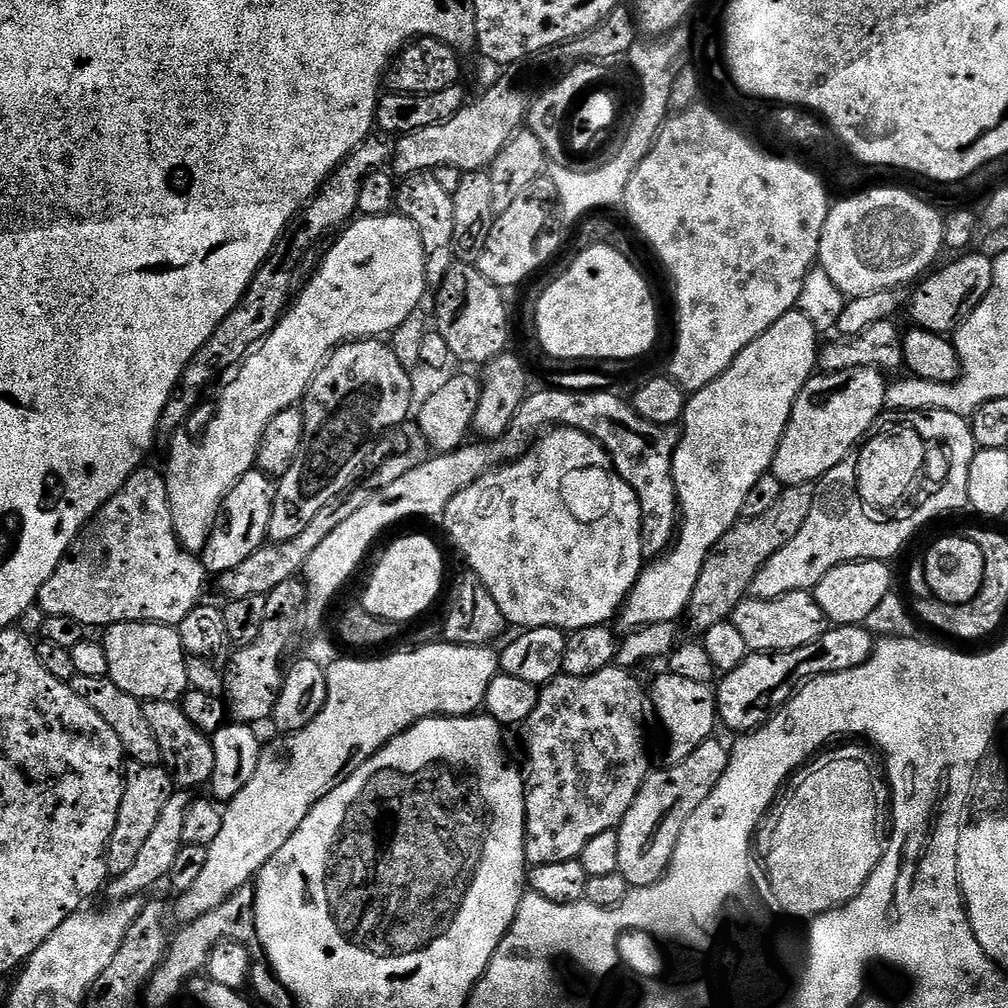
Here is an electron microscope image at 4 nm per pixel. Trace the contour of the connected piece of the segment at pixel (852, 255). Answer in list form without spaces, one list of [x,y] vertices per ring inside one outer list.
[[[872,188],[869,192],[860,192],[857,196],[850,197],[849,200],[840,200],[837,204],[835,201],[829,207],[828,217],[822,226],[818,266],[822,270],[826,270],[826,274],[830,274],[834,286],[838,286],[838,290],[842,290],[842,294],[846,298],[851,298],[862,294],[874,294],[878,290],[886,290],[887,288],[900,290],[905,287],[903,284],[909,283],[908,285],[911,285],[913,282],[919,281],[937,263],[935,260],[939,258],[940,252],[943,253],[944,251],[944,216],[941,213],[936,213],[926,201],[919,200],[914,193],[907,192],[904,188]]]

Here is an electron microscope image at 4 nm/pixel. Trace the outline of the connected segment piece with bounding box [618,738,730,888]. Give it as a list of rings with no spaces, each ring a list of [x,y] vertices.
[[[713,738],[702,742],[702,746],[698,746],[690,758],[668,764],[661,772],[649,771],[630,810],[626,810],[618,829],[618,871],[632,888],[657,884],[664,877],[682,834],[682,826],[686,826],[690,814],[702,806],[714,786],[718,786],[722,774],[726,774],[730,752],[718,740]]]

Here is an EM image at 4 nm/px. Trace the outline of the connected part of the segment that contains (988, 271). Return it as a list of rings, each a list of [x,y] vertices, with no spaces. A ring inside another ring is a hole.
[[[971,252],[952,258],[956,260],[950,261],[945,268],[937,267],[911,289],[913,292],[912,296],[910,292],[910,303],[906,312],[912,315],[911,323],[915,327],[927,332],[937,332],[939,336],[955,333],[956,329],[966,322],[966,318],[974,314],[982,298],[990,294],[990,286],[994,282],[993,257],[983,256],[980,252]]]

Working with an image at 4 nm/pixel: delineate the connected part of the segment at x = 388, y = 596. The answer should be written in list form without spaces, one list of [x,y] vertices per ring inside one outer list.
[[[404,536],[384,552],[364,588],[362,606],[384,620],[405,622],[420,616],[440,596],[444,584],[444,556],[428,536]]]

